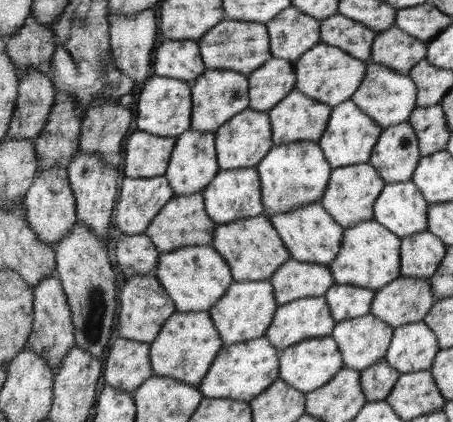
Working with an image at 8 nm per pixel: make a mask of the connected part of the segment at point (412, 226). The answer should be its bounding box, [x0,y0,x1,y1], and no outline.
[374,179,429,239]

